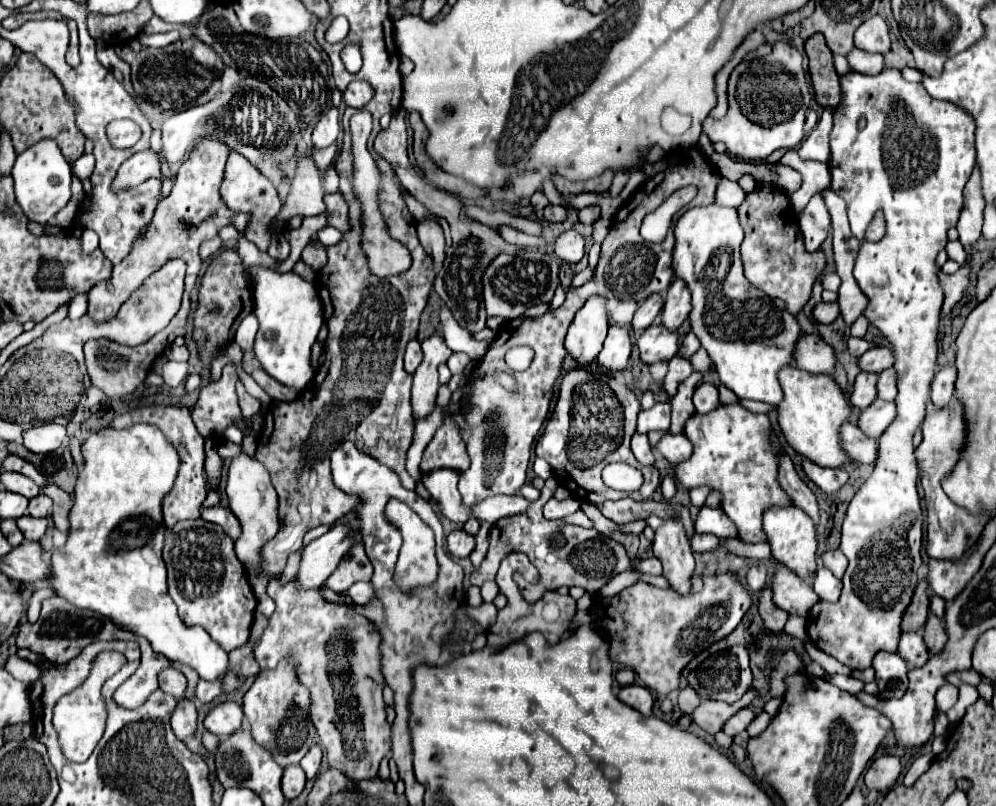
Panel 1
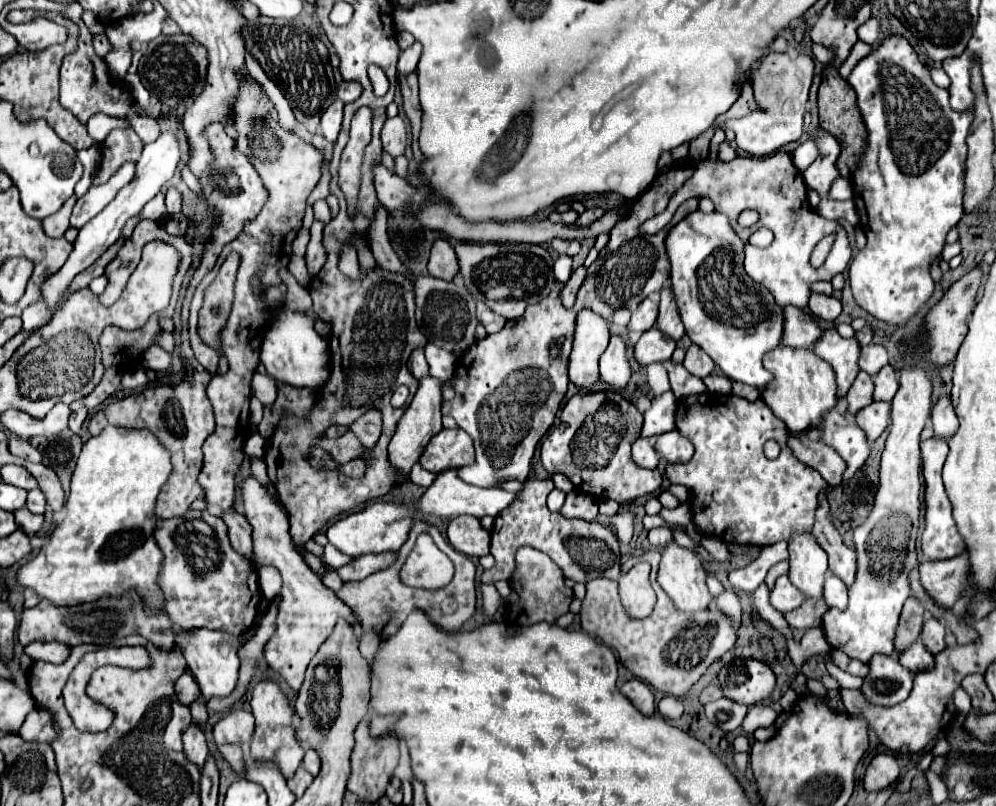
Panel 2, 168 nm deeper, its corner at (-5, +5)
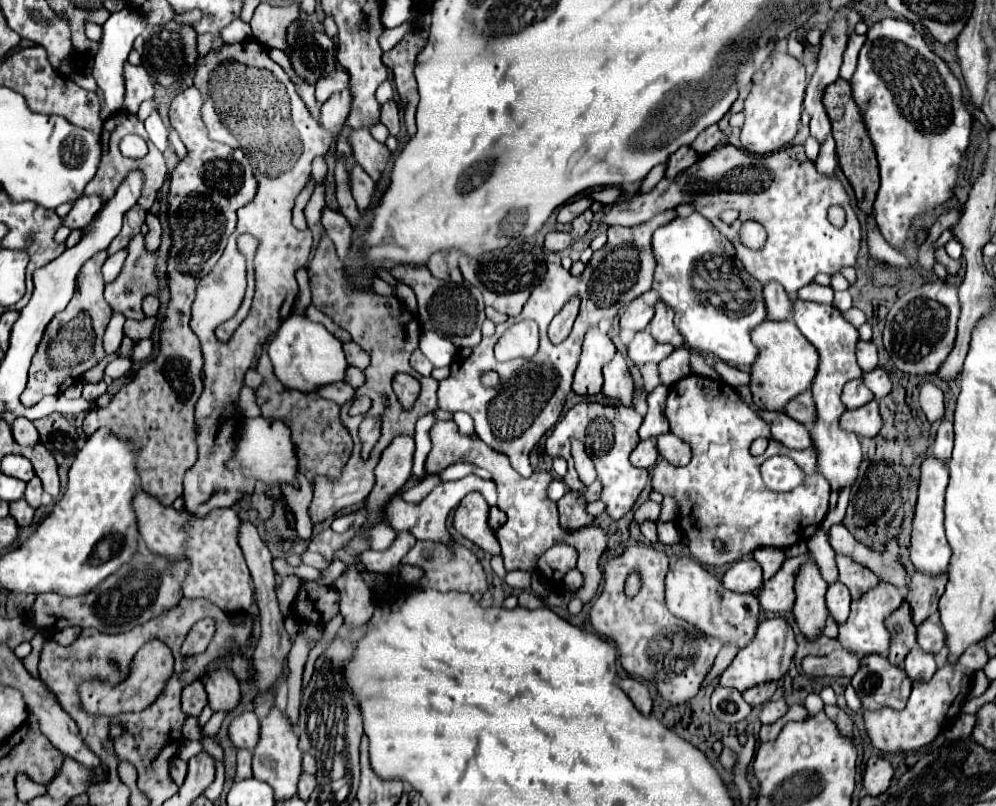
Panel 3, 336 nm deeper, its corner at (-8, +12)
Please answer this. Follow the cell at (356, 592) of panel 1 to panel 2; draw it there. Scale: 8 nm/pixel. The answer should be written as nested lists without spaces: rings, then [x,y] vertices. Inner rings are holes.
[[[336,570],[324,572],[324,574],[320,576],[320,580],[322,580],[324,586],[328,586],[328,588],[332,588],[332,590],[338,590],[338,588],[342,586],[342,580],[340,580],[340,576],[336,574]]]

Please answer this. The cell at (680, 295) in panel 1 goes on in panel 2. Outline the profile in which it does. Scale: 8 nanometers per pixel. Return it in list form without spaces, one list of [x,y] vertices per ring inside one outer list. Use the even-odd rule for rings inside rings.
[[[664,288],[660,292],[660,308],[658,308],[658,328],[660,332],[664,332],[666,336],[670,336],[672,340],[680,340],[684,336],[684,326],[682,326],[682,320],[680,320],[680,314],[678,314],[678,308],[676,308],[676,302],[672,300],[672,290],[670,288]]]

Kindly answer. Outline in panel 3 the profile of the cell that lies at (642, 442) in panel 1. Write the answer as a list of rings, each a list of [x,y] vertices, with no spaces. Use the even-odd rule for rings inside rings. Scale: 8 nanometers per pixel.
[[[655,439],[639,441],[639,445],[631,453],[631,463],[635,467],[643,467],[643,469],[649,469],[651,465],[655,465],[657,459],[659,459],[659,451],[657,451]]]

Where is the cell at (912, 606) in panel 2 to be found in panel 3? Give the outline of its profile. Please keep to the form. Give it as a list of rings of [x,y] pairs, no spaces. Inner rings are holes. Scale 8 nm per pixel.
[[[903,603],[897,611],[891,613],[891,619],[887,619],[887,629],[891,631],[889,659],[901,667],[907,653],[917,645],[917,627],[913,623],[909,603]]]

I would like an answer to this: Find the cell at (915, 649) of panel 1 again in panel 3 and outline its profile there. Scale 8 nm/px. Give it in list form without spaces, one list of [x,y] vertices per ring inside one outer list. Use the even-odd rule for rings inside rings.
[[[913,647],[905,659],[905,665],[903,665],[905,673],[917,681],[917,679],[931,679],[931,675],[937,671],[937,663],[935,663],[935,655],[933,653],[927,653],[919,647]]]

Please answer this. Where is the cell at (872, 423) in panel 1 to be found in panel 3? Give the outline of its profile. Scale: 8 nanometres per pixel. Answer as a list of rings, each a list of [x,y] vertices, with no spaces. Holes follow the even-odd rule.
[[[873,399],[859,409],[845,411],[841,423],[843,423],[843,429],[847,429],[847,431],[853,431],[853,433],[863,435],[863,437],[875,437],[883,427],[879,403]]]

